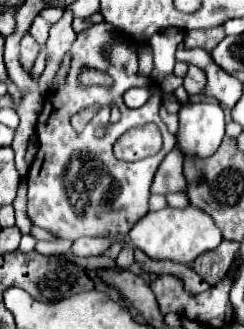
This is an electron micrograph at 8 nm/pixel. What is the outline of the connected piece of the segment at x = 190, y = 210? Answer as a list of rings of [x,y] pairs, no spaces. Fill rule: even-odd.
[[[189,205],[185,209],[173,209],[165,207],[155,213],[147,213],[137,225],[129,231],[129,239],[137,249],[147,253],[151,259],[169,259],[175,263],[185,263],[191,265],[197,255],[215,249],[223,237],[219,227],[215,225],[213,217],[209,217],[205,211]]]

